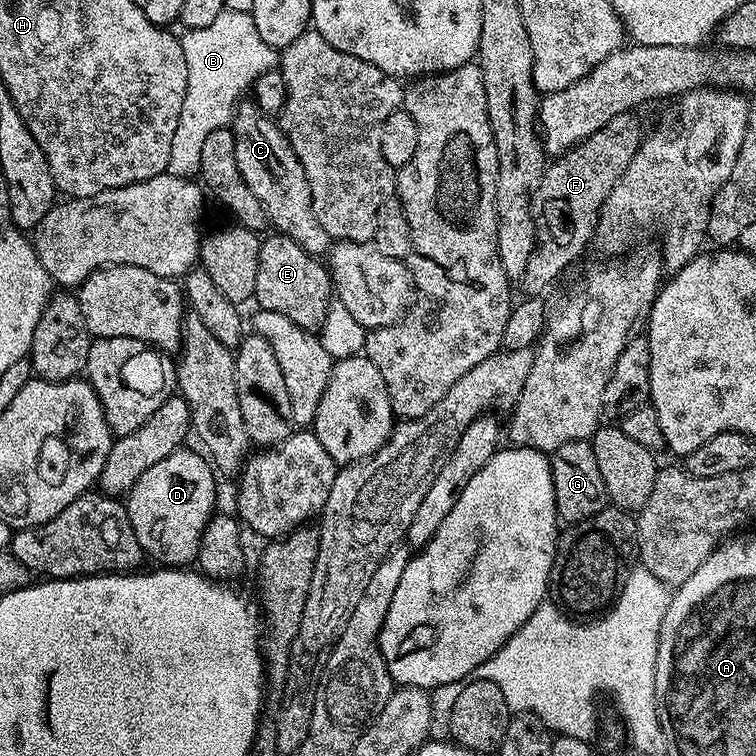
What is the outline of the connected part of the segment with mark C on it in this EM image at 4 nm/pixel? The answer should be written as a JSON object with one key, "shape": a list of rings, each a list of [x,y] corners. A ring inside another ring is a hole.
{"shape":[[[244,98],[239,101],[232,113],[230,127],[234,134],[234,156],[238,158],[238,170],[242,174],[242,182],[246,182],[246,186],[250,186],[254,190],[258,202],[262,202],[268,215],[269,225],[279,235],[289,236],[294,242],[298,242],[298,246],[302,246],[302,250],[306,250],[311,256],[323,257],[329,251],[330,237],[326,234],[326,230],[322,230],[322,226],[314,214],[314,206],[310,198],[310,182],[306,182],[302,162],[298,162],[279,123],[275,119],[269,118],[257,106],[255,99]]]}

